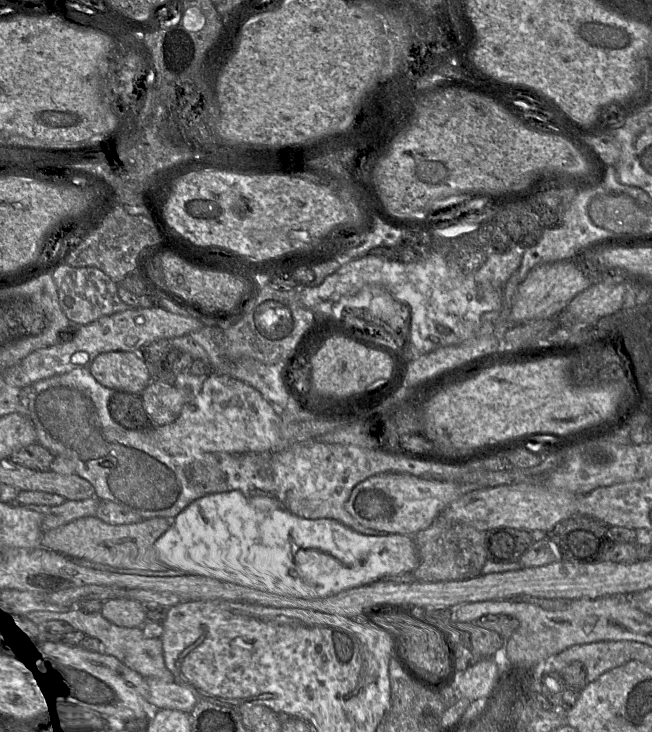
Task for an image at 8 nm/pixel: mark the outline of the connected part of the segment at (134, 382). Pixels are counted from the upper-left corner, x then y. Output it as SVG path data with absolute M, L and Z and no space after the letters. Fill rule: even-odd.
M136 352L101 353L89 370L99 384L116 392L140 395L150 383L148 365Z

